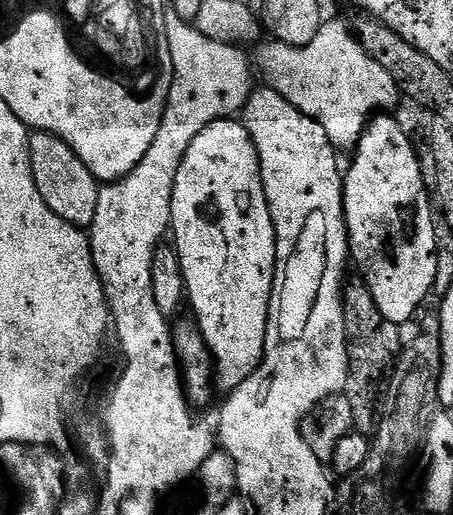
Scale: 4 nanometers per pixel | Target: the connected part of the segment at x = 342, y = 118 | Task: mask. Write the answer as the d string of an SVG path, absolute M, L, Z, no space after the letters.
M329 19L322 23L319 34L307 46L287 46L276 42L268 42L255 56L255 64L265 75L264 83L273 88L291 106L298 108L307 118L319 122L323 130L327 130L327 138L338 150L356 149L361 136L369 127L377 113L385 114L397 104L399 89L395 78L379 66L379 62L371 55L349 28L341 20Z

